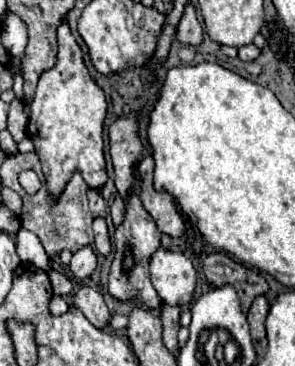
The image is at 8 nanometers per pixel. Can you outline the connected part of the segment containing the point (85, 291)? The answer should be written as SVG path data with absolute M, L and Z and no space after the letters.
M82 286L76 294L74 294L74 306L82 310L82 314L96 326L96 328L104 328L104 324L108 324L110 320L110 312L104 304L102 294L98 292L98 288L92 286Z

